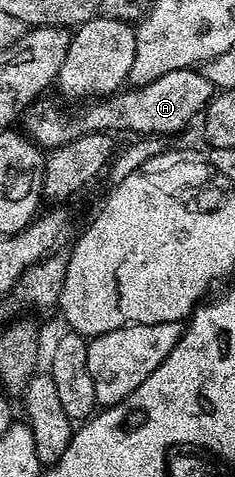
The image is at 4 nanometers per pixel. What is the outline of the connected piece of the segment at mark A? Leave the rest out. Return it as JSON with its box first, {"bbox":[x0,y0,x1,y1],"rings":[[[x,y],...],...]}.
{"bbox":[21,68,212,151],"rings":[[[194,68],[178,69],[153,79],[153,83],[148,85],[127,87],[106,99],[92,100],[76,113],[71,109],[62,109],[55,101],[37,100],[23,114],[21,125],[27,136],[44,151],[61,147],[83,133],[127,128],[132,129],[135,135],[168,135],[181,132],[195,116],[196,120],[206,110],[212,96],[211,80],[202,72]]]}

